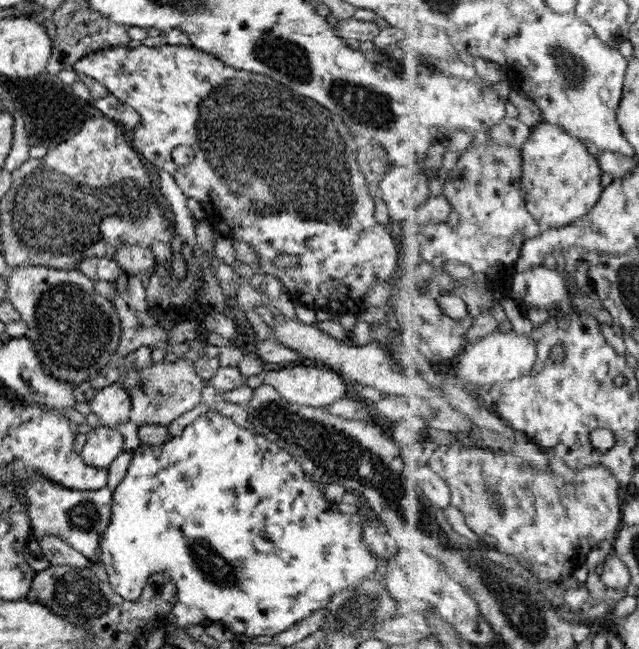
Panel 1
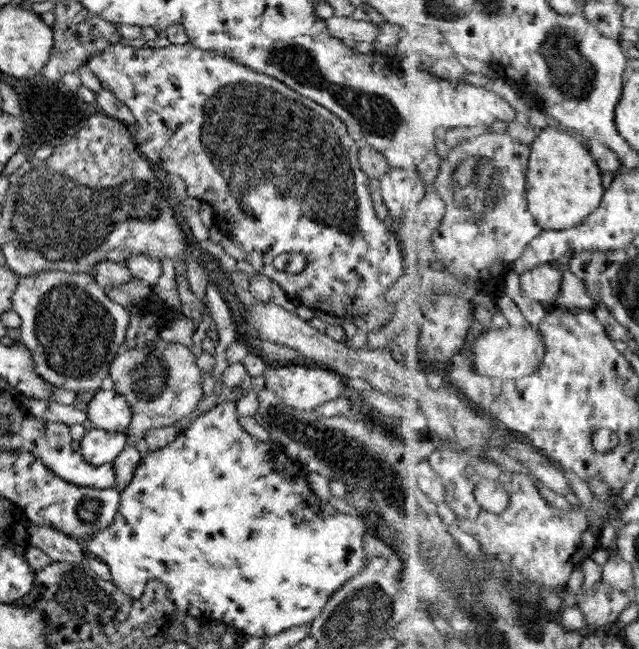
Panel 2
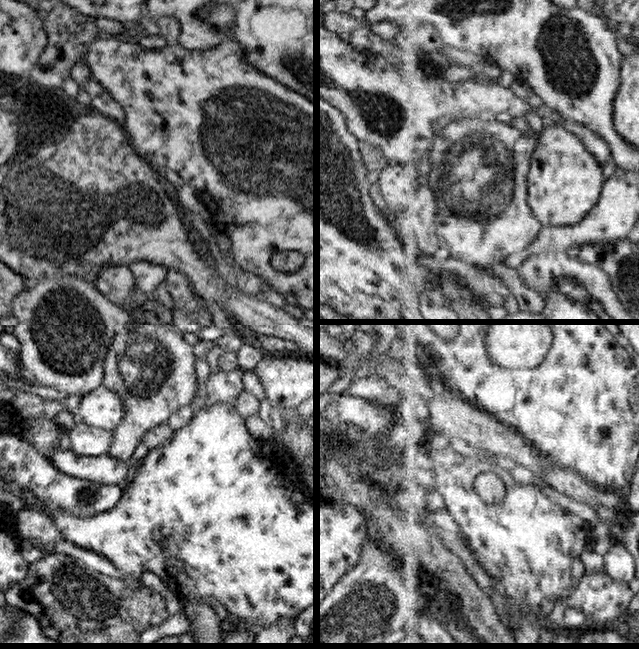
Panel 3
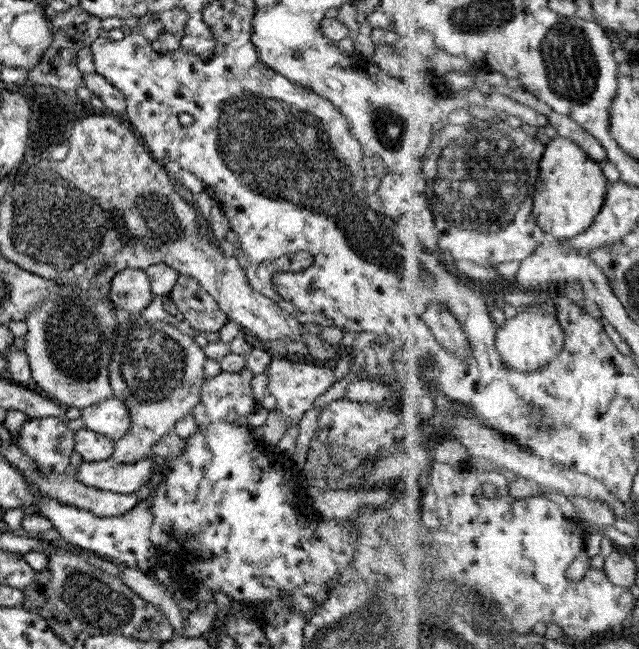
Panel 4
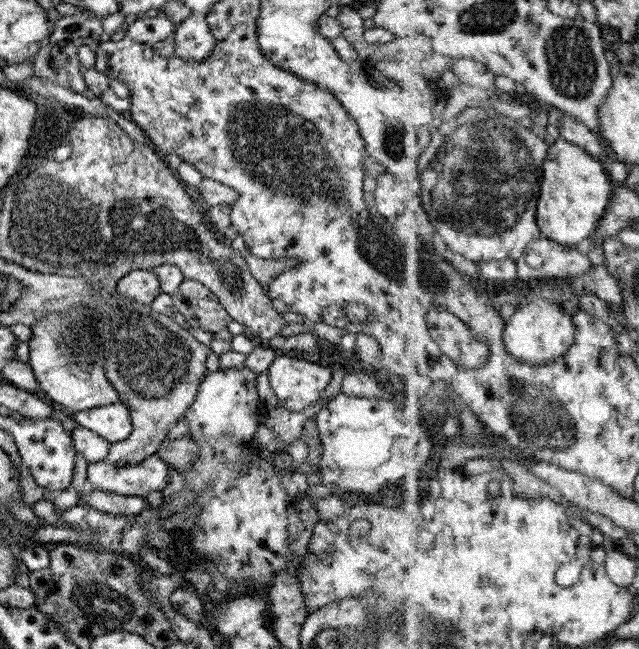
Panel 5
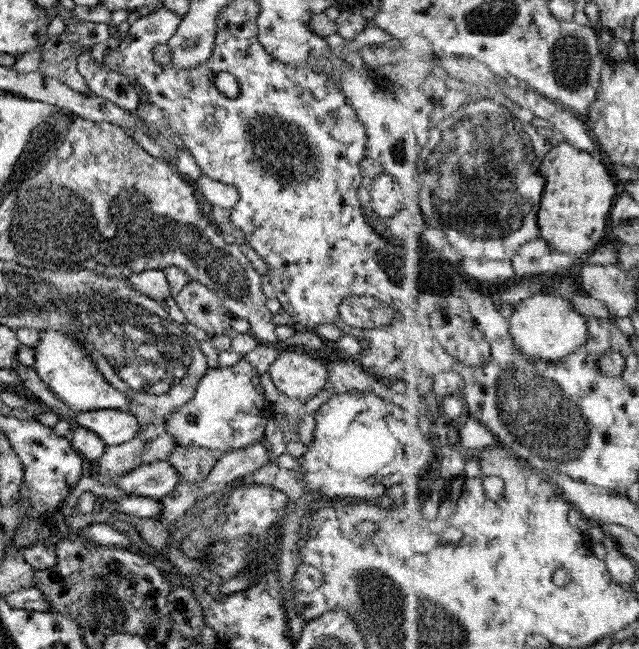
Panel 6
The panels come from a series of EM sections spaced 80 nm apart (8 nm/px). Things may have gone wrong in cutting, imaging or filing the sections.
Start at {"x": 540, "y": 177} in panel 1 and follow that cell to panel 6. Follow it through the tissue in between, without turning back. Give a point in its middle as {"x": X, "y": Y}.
{"x": 573, "y": 217}

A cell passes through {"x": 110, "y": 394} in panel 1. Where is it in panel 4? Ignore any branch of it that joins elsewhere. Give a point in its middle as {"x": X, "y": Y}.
{"x": 110, "y": 418}

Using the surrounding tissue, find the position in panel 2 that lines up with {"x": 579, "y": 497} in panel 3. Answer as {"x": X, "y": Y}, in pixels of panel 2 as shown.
{"x": 580, "y": 503}

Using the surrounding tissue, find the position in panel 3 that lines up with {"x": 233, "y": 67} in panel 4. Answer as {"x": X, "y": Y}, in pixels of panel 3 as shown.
{"x": 226, "y": 67}

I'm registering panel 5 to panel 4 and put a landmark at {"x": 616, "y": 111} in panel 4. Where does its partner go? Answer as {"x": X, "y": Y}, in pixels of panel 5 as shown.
{"x": 616, "y": 111}

